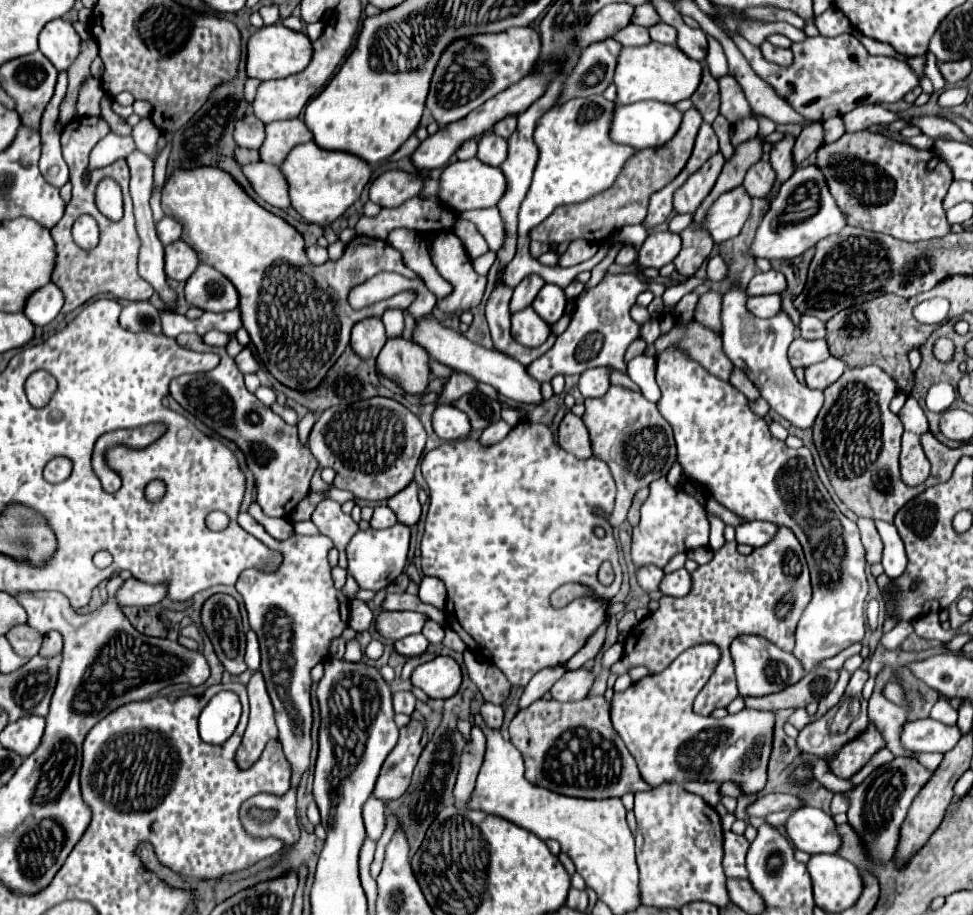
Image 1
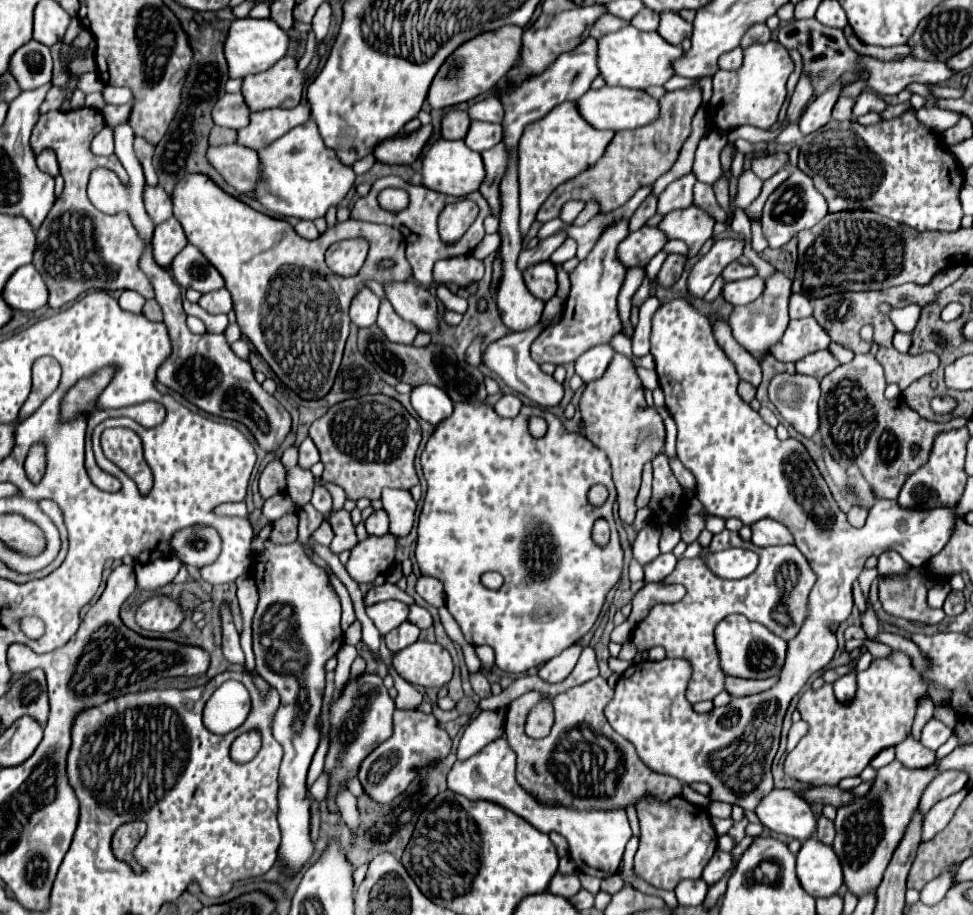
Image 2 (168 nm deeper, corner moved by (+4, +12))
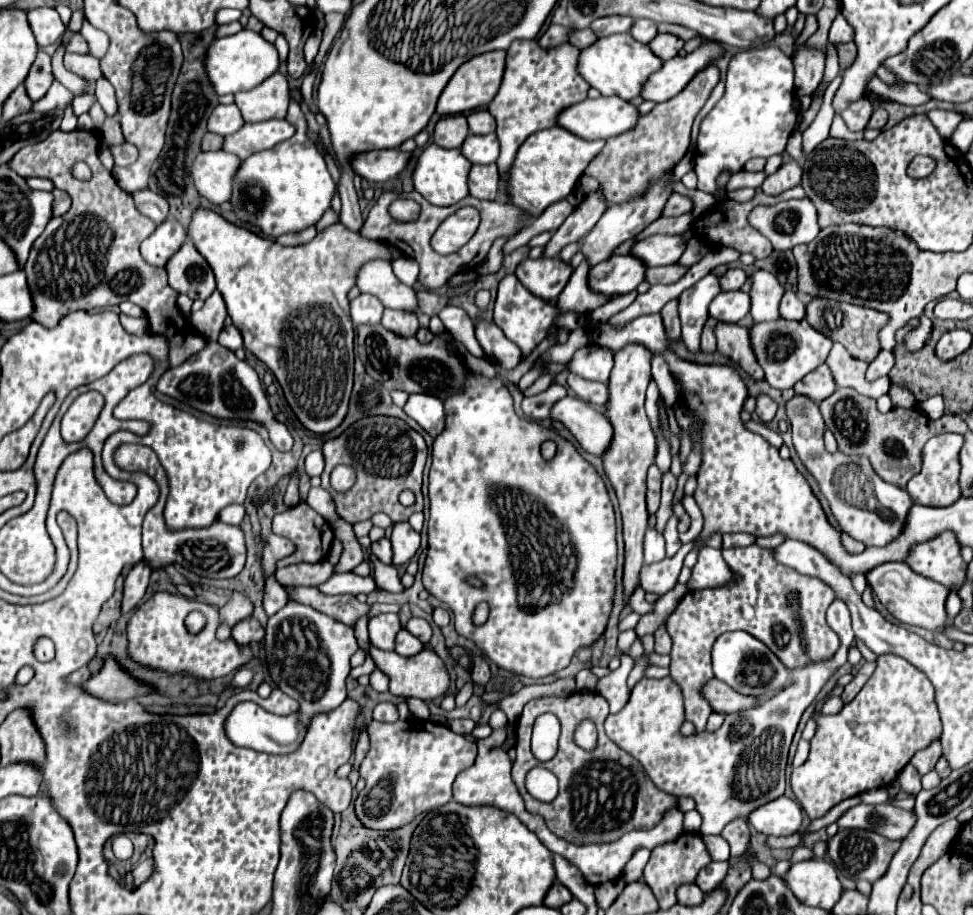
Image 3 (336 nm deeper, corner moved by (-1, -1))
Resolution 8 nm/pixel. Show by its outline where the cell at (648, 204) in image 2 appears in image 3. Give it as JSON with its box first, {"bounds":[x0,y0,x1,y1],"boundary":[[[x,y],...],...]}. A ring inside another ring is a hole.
{"bounds":[663,194,693,216],"boundary":[[[673,194],[663,210],[663,214],[667,216],[681,216],[685,212],[693,212],[693,200],[689,196],[681,196],[681,194]]]}

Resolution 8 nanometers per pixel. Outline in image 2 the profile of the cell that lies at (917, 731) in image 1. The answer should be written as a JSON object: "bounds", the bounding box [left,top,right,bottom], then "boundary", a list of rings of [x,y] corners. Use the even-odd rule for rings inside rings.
{"bounds":[920,719,952,749],"boundary":[[[930,719],[924,727],[922,727],[922,735],[920,735],[920,743],[928,749],[938,749],[942,743],[948,741],[948,737],[952,735],[952,729],[946,727],[942,721],[938,719]]]}

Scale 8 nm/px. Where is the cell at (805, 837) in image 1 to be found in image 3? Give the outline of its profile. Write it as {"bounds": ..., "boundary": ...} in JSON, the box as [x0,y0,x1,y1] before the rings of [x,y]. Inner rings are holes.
{"bounds":[749,796,803,836],"boundary":[[[781,796],[749,814],[749,824],[765,836],[789,836],[801,828],[803,812],[799,804]]]}

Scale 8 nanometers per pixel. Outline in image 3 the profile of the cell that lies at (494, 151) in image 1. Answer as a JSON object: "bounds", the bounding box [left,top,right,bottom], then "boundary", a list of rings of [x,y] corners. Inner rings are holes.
{"bounds":[461,134,499,164],"boundary":[[[469,134],[465,144],[461,146],[461,152],[471,164],[491,164],[499,156],[497,134],[483,134],[483,136]]]}

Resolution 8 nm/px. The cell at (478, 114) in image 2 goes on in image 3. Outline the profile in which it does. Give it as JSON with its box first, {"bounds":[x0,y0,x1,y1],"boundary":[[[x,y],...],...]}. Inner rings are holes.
{"bounds":[467,110,495,134],"boundary":[[[477,110],[467,116],[471,134],[491,134],[495,132],[495,120],[487,110]]]}

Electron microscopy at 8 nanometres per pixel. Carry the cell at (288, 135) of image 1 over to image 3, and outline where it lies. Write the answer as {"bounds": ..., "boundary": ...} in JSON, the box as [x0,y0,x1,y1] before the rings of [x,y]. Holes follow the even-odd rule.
{"bounds":[223,120,295,160],"boundary":[[[265,120],[257,124],[245,124],[233,136],[223,140],[223,150],[245,160],[247,156],[273,148],[279,142],[289,140],[295,134],[295,128],[287,120]]]}

